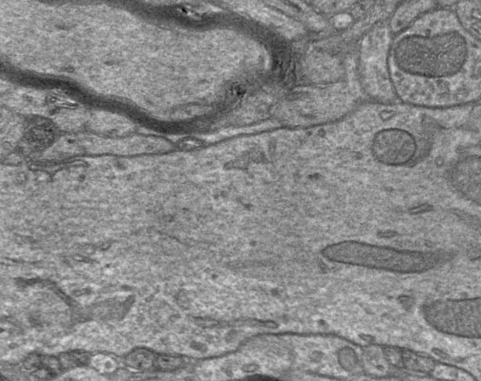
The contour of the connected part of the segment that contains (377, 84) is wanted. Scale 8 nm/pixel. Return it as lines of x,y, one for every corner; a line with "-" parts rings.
388,21
376,23
358,43
358,72
365,93
384,104
402,102
397,97
388,70
388,54
394,34

